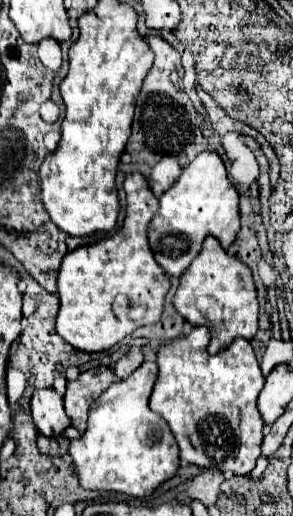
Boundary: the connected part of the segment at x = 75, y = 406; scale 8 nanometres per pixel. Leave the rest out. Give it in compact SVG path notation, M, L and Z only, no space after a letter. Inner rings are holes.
M103 368L103 370L87 370L81 372L77 380L67 382L67 392L65 392L65 412L71 418L73 426L81 432L85 432L87 426L87 412L89 404L113 382L119 378Z

